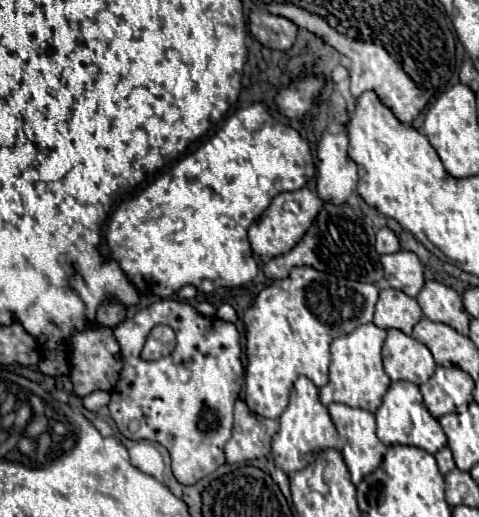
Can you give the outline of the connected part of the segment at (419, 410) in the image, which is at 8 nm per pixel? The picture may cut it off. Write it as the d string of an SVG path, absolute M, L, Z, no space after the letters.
M396 381L388 387L386 395L382 397L382 405L376 411L378 423L378 439L384 445L414 445L428 453L436 453L446 445L446 435L436 417L432 417L422 401L420 389L408 381Z

